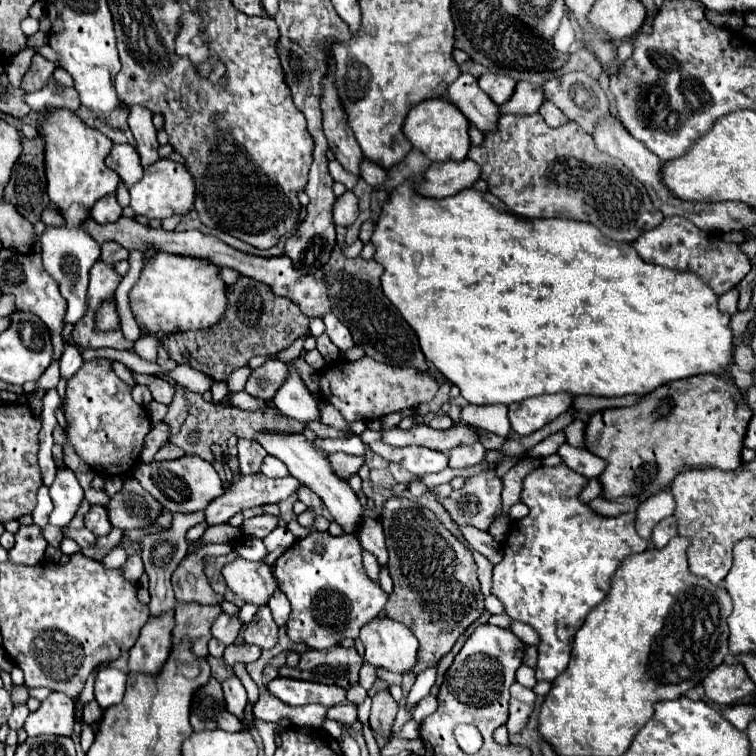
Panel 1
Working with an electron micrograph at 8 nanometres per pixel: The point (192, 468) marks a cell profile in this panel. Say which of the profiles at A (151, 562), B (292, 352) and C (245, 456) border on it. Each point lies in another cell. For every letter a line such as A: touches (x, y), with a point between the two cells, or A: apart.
A: touches (188, 512)
B: apart
C: apart

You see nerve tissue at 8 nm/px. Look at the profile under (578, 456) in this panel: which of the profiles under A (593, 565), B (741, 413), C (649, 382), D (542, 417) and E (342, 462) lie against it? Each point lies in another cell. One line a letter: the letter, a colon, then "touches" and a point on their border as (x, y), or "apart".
A: touches (575, 470)
B: touches (599, 457)
C: apart
D: apart
E: apart

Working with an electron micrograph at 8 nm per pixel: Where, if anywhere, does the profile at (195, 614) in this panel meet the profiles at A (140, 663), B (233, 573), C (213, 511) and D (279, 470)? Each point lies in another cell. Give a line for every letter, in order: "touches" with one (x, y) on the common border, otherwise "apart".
A: touches (172, 629)
B: apart
C: apart
D: apart

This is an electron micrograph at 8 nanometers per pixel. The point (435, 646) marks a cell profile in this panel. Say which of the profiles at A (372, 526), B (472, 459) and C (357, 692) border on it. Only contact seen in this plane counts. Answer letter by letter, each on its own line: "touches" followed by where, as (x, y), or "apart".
A: touches (384, 540)
B: apart
C: apart

